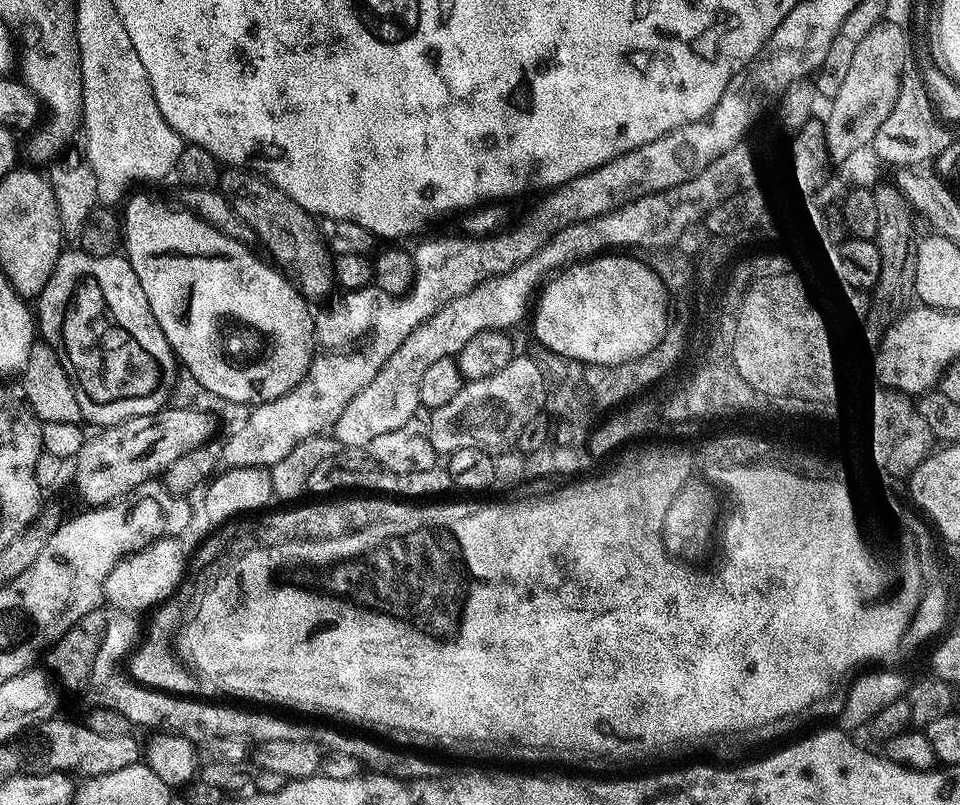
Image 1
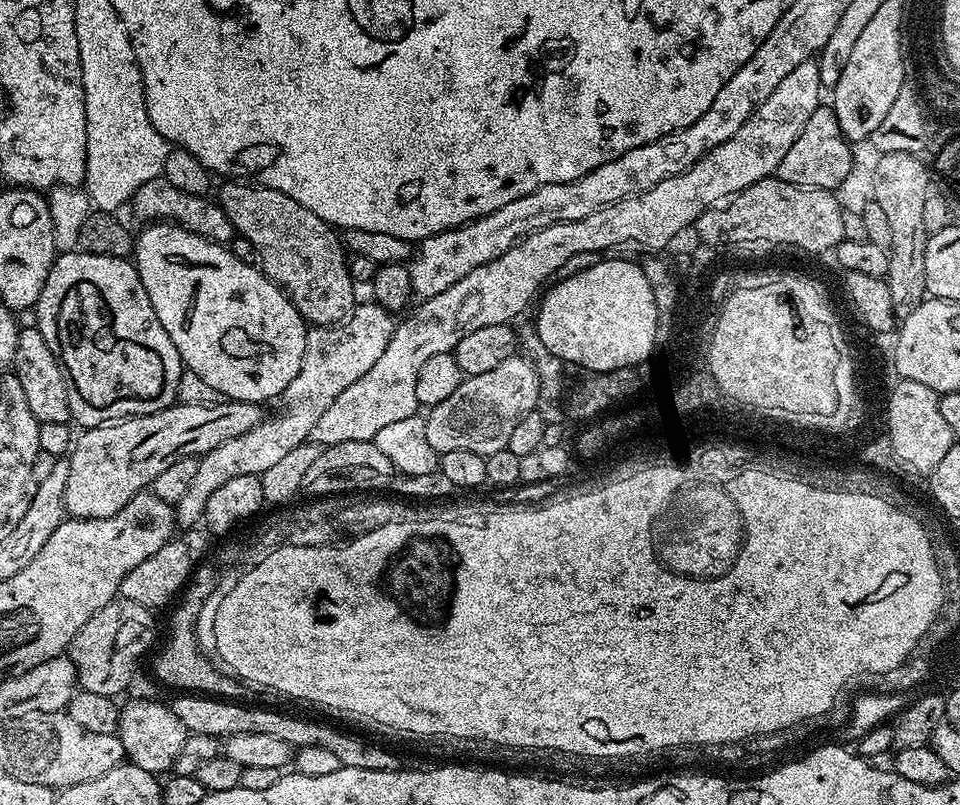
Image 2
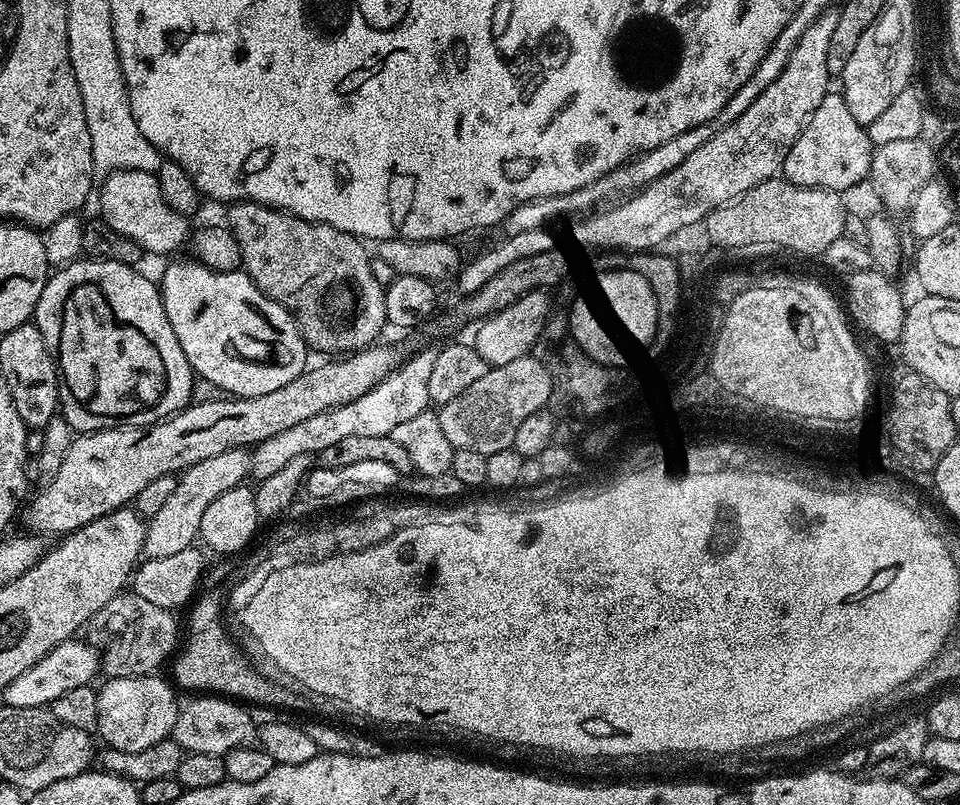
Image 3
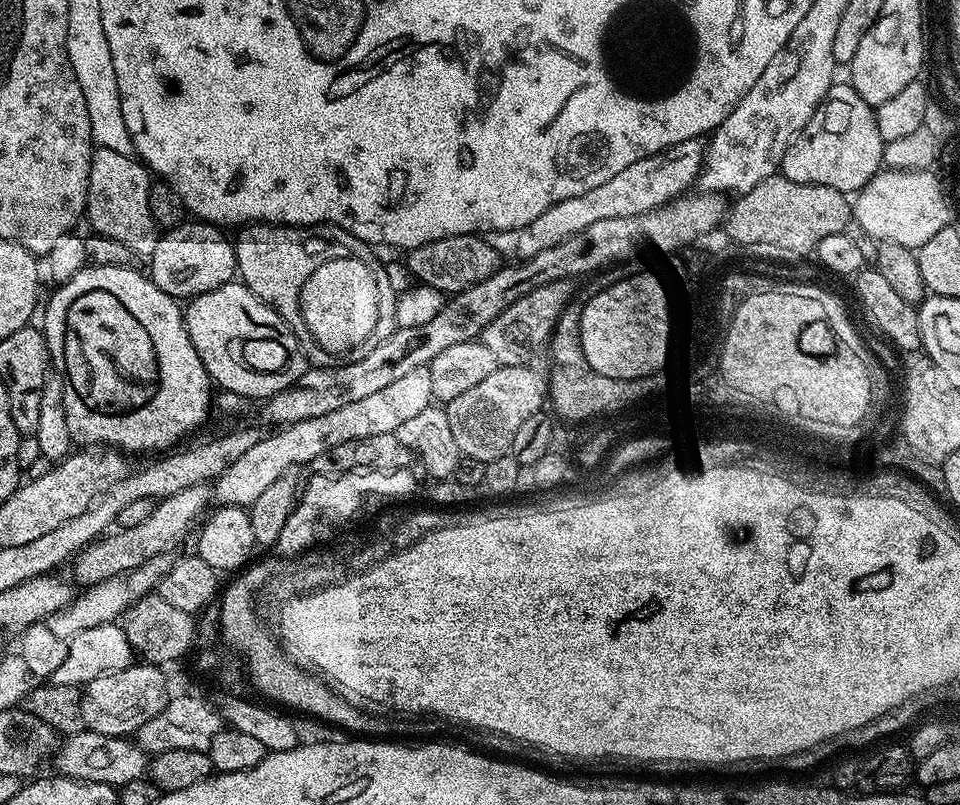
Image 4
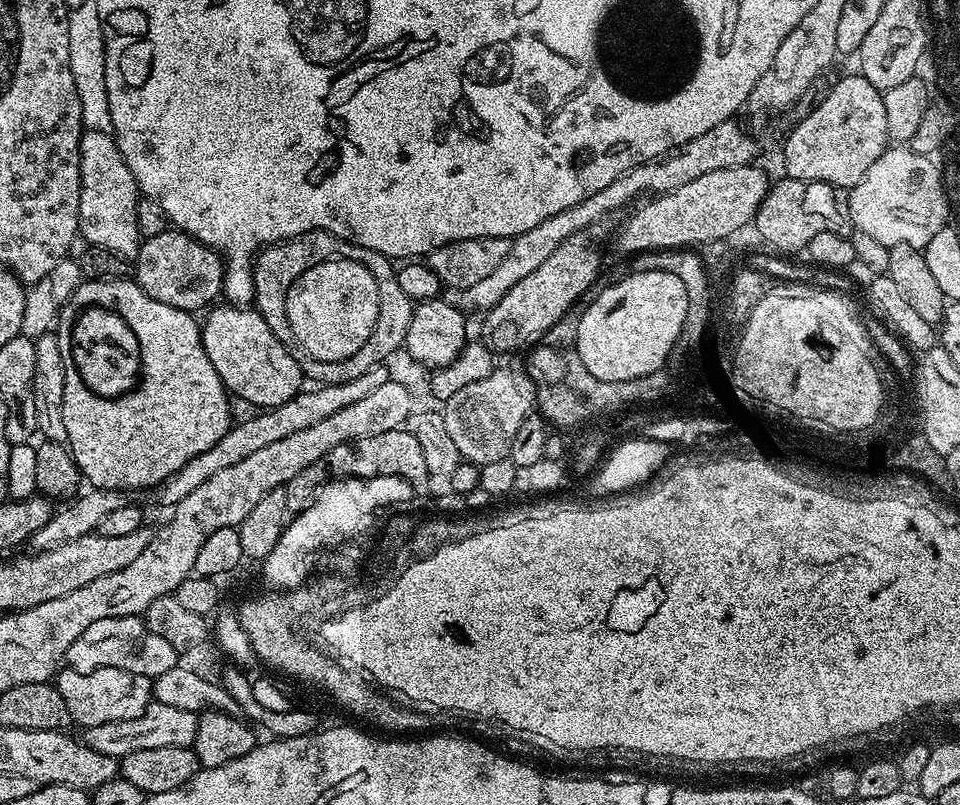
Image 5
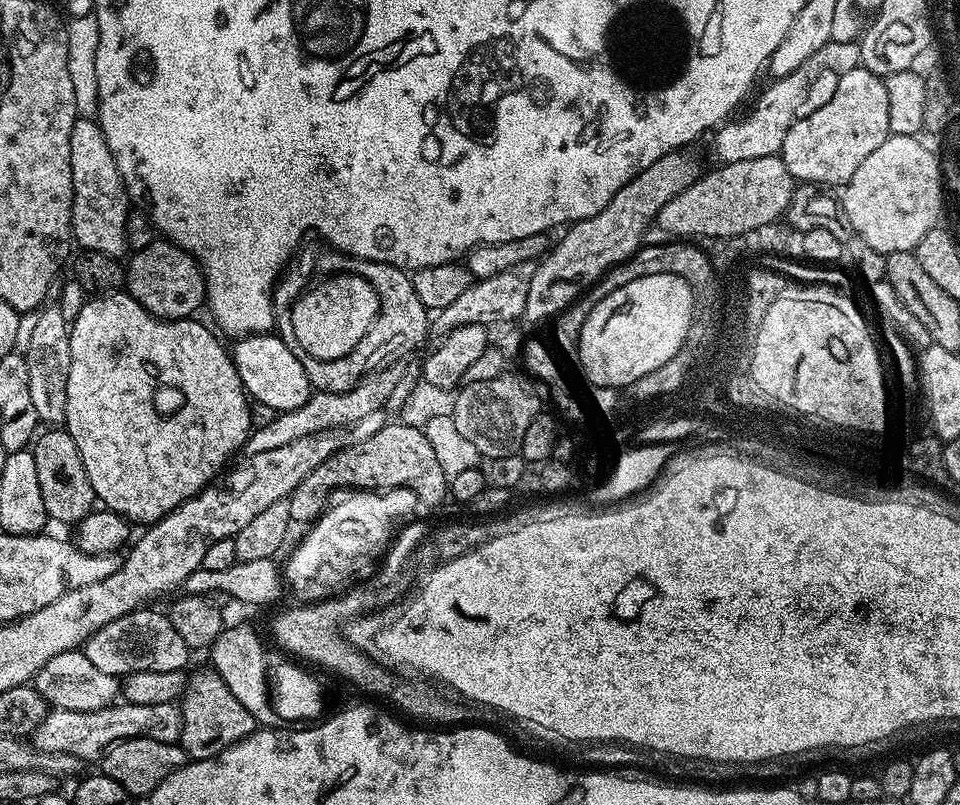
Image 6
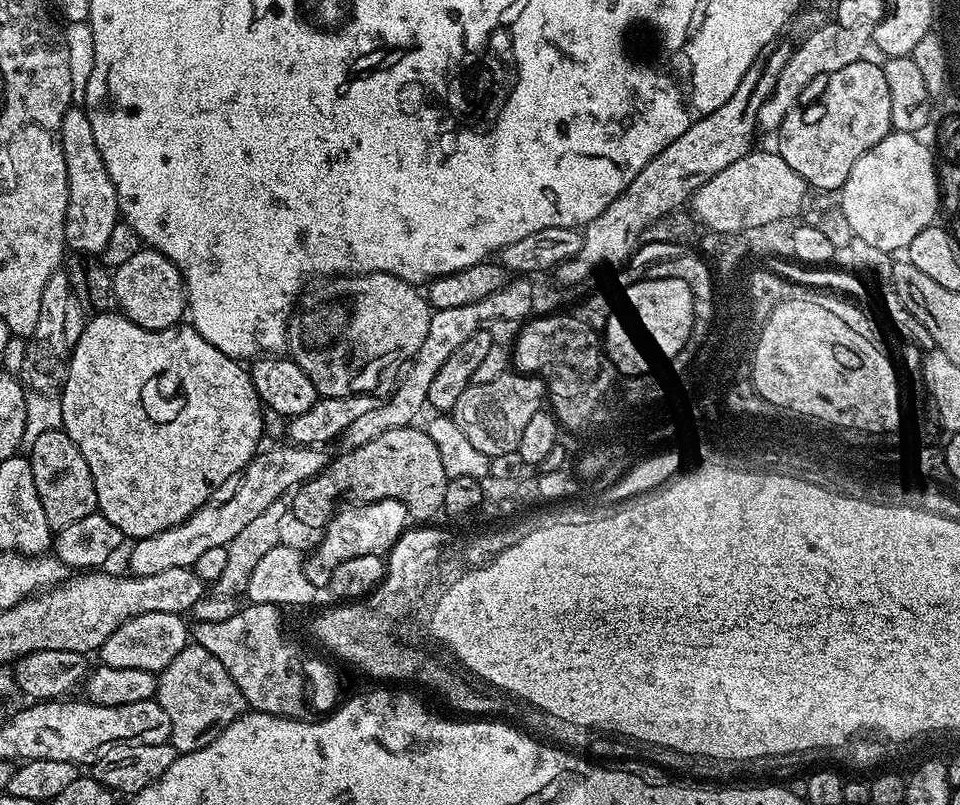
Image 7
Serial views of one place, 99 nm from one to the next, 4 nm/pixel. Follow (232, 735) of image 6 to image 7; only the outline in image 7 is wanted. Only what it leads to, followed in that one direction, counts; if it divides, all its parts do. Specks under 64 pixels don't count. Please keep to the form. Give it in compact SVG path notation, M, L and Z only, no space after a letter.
M189 642L180 651L178 658L174 658L170 666L159 672L154 698L170 717L170 742L180 754L210 746L217 732L230 726L230 722L234 722L237 716L243 716L246 711L242 690L238 690L226 666L222 666L222 662L218 662L210 650L195 642Z

